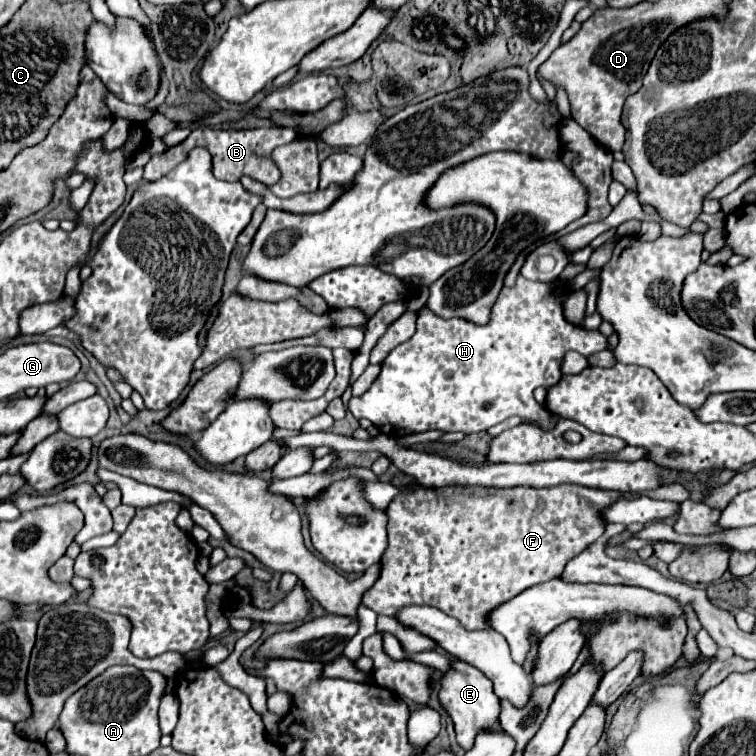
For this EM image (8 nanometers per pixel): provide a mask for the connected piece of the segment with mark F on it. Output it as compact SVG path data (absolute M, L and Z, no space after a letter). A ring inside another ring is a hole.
M396 473L390 481L394 487L406 487L406 493L400 493L392 499L392 503L386 509L388 515L388 549L384 551L382 559L380 559L380 577L378 581L364 593L362 603L370 609L374 609L378 615L394 615L398 613L398 609L402 609L404 605L432 605L436 609L440 609L442 613L448 613L450 617L456 617L466 629L488 629L488 625L484 625L484 613L488 613L488 609L496 609L496 605L508 601L510 597L520 595L522 591L526 591L532 585L538 583L546 583L554 577L558 577L564 571L564 565L576 557L576 553L582 553L588 545L592 545L596 539L600 539L604 535L604 527L606 521L602 517L604 509L610 507L614 501L618 501L620 497L624 499L636 499L636 497L650 497L650 499L664 499L664 501L676 501L682 503L688 499L688 491L680 485L666 485L666 487L658 487L652 491L606 491L606 489L594 489L594 487L582 487L582 485L570 485L570 483L562 483L562 485L554 485L554 487L526 487L526 485L516 485L516 487L508 487L508 489L498 489L498 487L478 487L478 485L468 485L468 487L460 487L460 485L446 485L446 487L424 487L418 485L412 477L404 475L404 473Z

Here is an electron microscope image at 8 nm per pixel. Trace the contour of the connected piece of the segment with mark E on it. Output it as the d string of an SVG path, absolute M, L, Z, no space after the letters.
M450 661L450 671L442 673L440 677L440 693L438 701L442 709L450 715L458 743L468 751L472 747L472 741L480 729L486 729L488 725L500 725L498 715L500 715L500 699L492 691L492 681L484 677L476 667L464 663L464 661Z

